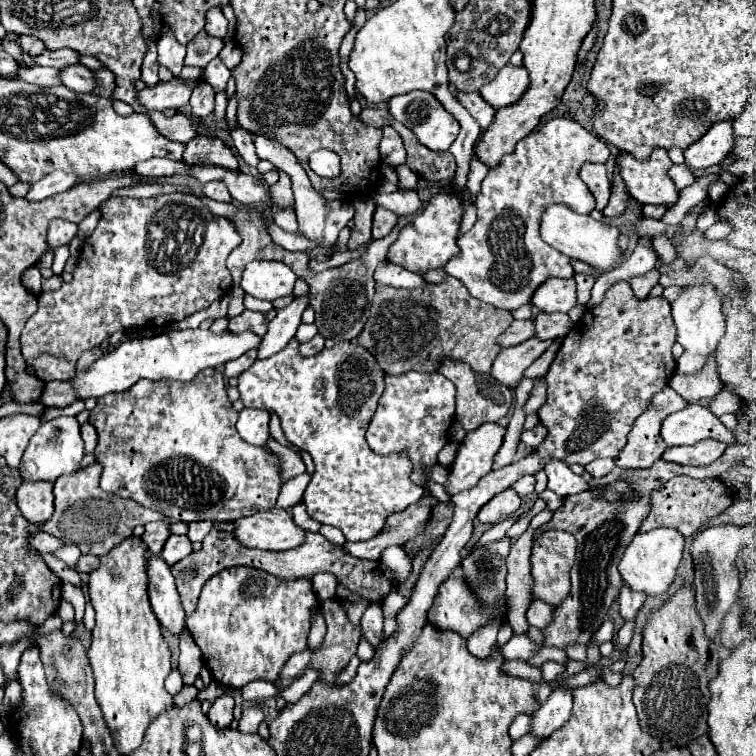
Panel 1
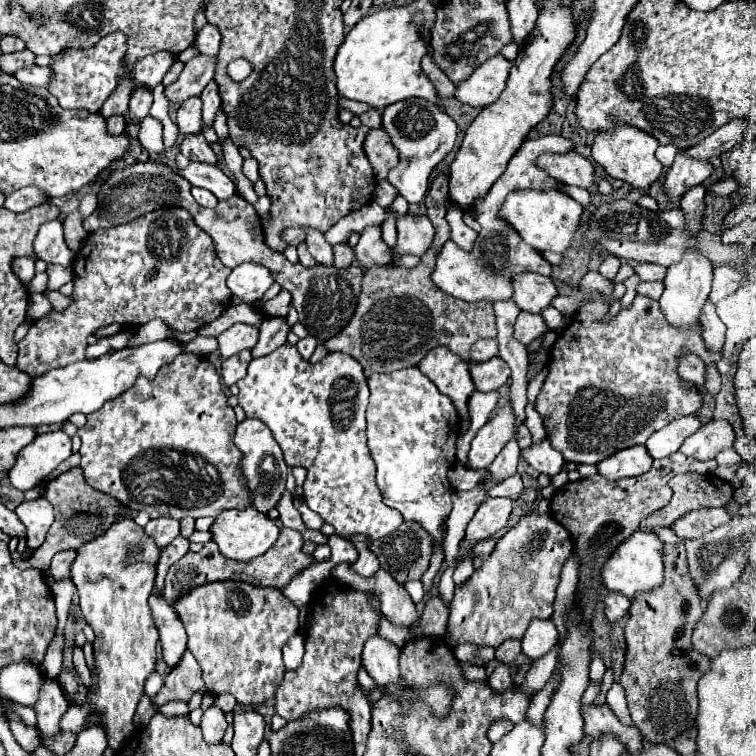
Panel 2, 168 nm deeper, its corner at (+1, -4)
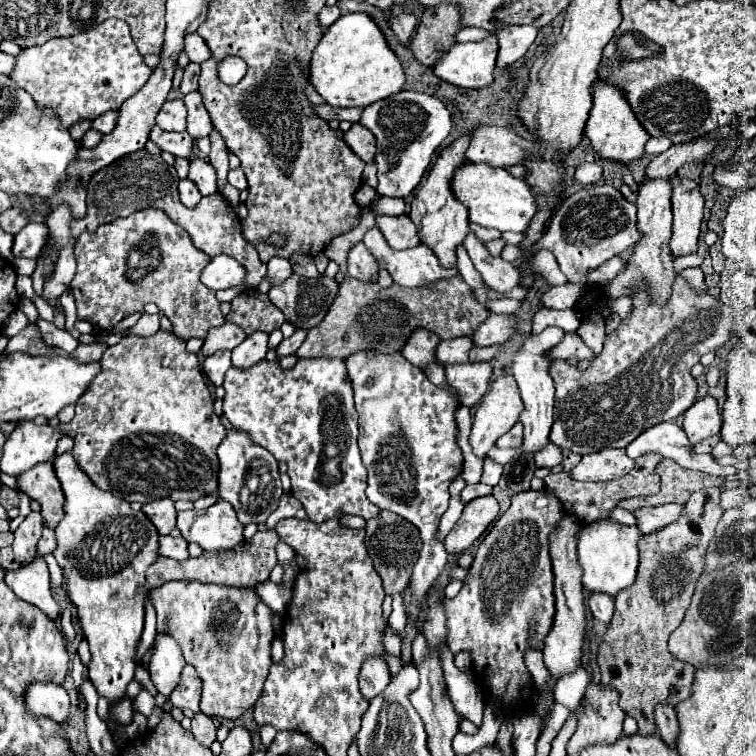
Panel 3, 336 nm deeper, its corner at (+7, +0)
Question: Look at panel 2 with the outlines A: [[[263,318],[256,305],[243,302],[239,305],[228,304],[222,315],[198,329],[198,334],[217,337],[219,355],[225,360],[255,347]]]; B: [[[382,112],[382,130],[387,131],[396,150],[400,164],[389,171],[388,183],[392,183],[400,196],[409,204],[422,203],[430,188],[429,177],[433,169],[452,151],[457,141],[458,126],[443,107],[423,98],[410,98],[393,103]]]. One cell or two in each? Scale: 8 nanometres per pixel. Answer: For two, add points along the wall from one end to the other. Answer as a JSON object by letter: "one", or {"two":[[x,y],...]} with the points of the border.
{"A":{"two":[[258,327],[253,324],[237,321],[216,336]]},"B":"one"}

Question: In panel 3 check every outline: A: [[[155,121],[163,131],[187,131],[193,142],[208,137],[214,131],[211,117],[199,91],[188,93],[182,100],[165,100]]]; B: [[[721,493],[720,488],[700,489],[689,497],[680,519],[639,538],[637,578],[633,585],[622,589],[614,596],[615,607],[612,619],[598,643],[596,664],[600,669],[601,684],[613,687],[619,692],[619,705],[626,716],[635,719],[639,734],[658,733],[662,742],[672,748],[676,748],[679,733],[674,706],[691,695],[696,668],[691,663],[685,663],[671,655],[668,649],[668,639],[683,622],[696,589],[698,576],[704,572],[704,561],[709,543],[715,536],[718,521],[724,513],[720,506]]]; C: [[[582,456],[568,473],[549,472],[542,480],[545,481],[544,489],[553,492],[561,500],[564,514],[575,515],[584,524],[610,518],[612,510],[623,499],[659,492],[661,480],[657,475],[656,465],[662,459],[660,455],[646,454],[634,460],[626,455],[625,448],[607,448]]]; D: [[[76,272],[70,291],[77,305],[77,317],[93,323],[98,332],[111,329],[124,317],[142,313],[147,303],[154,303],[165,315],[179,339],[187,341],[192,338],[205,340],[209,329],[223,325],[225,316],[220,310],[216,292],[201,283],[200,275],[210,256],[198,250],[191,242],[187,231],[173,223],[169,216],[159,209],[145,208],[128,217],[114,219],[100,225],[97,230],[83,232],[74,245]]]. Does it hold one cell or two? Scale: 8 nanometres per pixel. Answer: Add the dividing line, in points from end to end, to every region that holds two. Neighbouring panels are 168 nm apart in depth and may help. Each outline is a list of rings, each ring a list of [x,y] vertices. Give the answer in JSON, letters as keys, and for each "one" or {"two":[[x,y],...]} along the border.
{"A":{"two":[[182,99],[185,108],[185,130]]},"B":{"two":[[673,706],[667,703],[659,703],[653,709],[655,730],[657,732]]},"C":{"two":[[634,460],[631,470],[609,480],[577,480],[571,477],[568,474],[569,472]]},"D":"one"}

